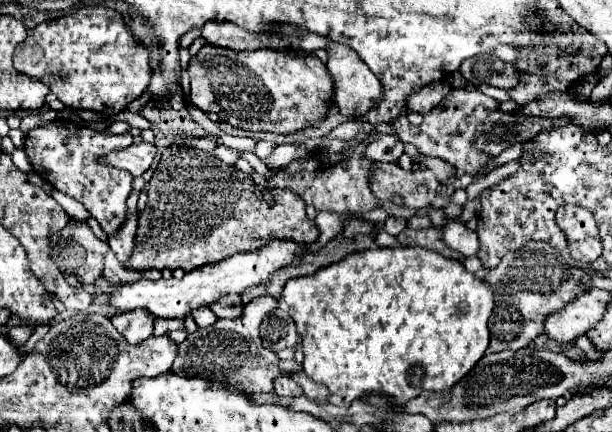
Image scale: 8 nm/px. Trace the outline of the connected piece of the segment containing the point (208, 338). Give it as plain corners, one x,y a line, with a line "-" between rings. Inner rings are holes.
263,295
253,299
253,303
245,305
245,313
241,319
219,319
215,325
207,329
197,329
189,333
187,339
179,345
179,355
171,367
173,373
185,377
203,377
213,381
229,381
247,393
273,393
275,379
279,375
293,377
293,373
279,369
279,357
261,345
259,325
261,319
275,311
279,301
271,295

